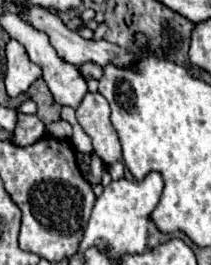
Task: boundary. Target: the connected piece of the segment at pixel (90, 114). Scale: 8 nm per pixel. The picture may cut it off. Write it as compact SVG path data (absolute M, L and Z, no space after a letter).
M98 91L86 93L80 107L76 109L76 119L82 129L92 137L94 151L106 165L112 165L122 157L116 129L110 123L108 101Z

